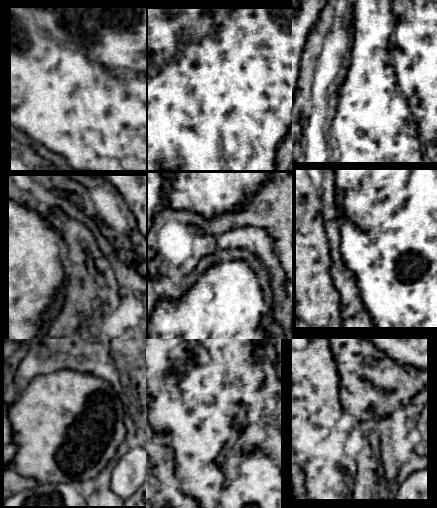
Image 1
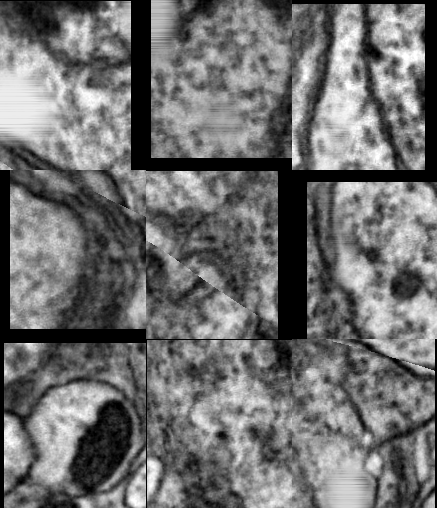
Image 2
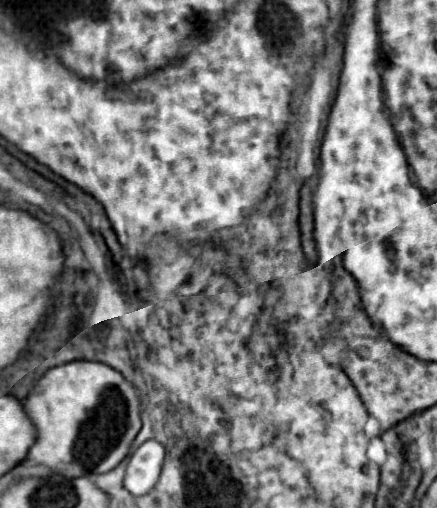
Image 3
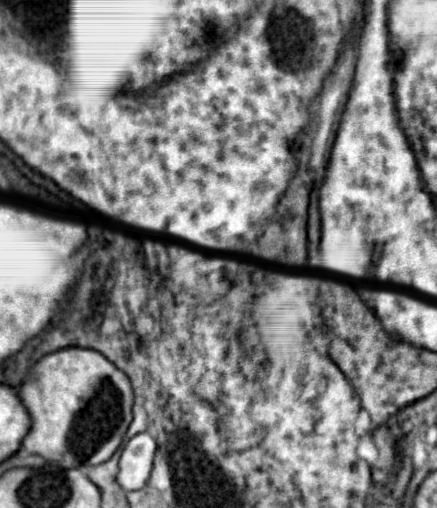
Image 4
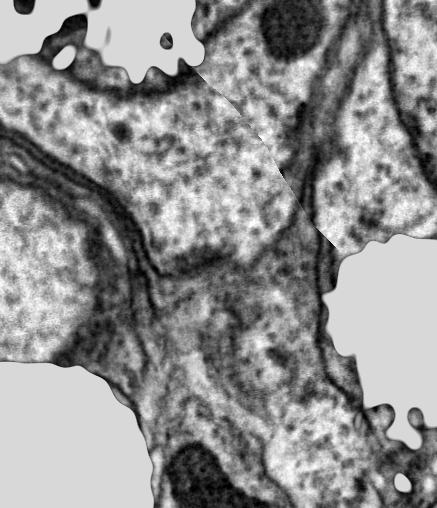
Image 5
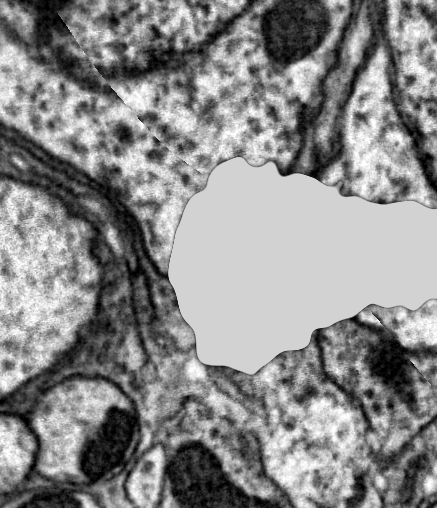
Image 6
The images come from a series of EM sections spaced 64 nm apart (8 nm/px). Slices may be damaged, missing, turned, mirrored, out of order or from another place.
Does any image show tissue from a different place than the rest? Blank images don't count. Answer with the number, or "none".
none

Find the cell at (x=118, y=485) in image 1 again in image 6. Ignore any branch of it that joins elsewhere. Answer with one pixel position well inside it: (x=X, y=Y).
(x=145, y=484)

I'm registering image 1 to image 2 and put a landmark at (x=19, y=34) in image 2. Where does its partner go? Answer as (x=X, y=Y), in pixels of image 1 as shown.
(x=58, y=47)

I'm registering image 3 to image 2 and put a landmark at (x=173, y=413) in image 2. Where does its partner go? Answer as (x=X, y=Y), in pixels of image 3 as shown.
(x=173, y=399)

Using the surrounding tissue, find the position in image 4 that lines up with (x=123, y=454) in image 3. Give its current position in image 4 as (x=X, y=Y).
(x=114, y=447)

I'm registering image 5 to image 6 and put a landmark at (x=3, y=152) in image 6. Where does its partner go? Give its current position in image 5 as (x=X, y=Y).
(x=4, y=153)

